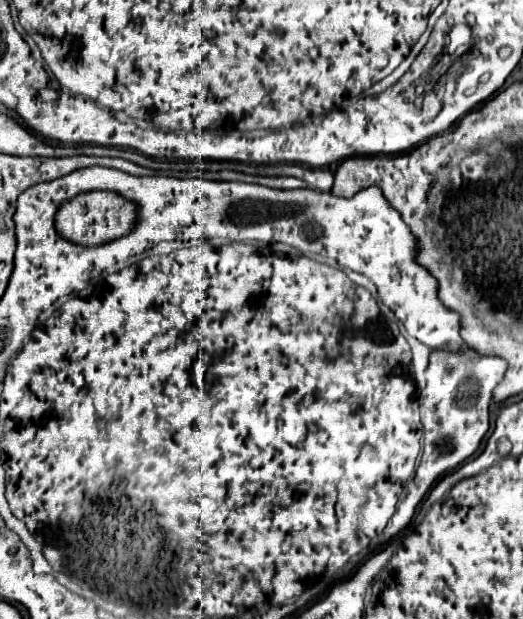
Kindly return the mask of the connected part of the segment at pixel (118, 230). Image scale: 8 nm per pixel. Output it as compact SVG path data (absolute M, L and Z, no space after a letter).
M88 191L62 203L62 207L54 217L54 227L56 233L60 233L70 243L84 245L84 247L98 247L128 235L136 225L136 219L138 219L136 203L124 199L114 191Z

